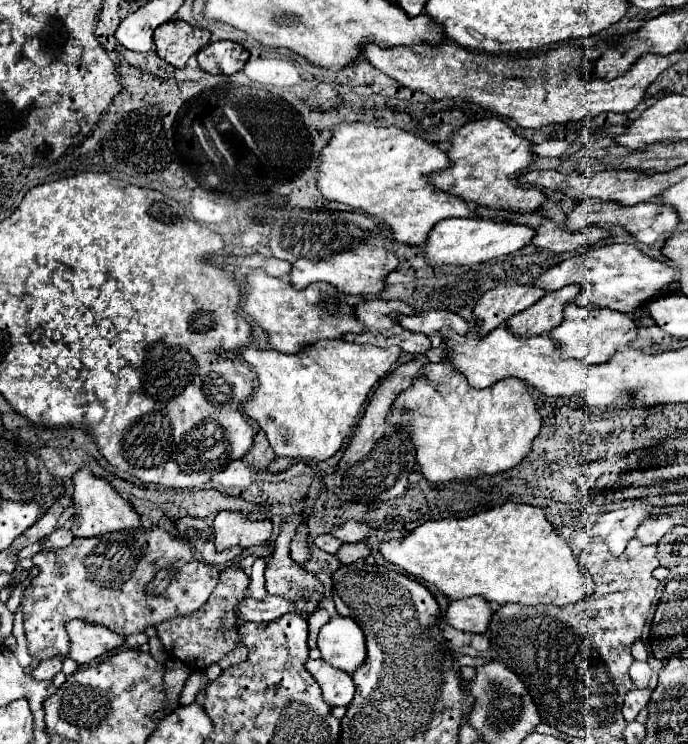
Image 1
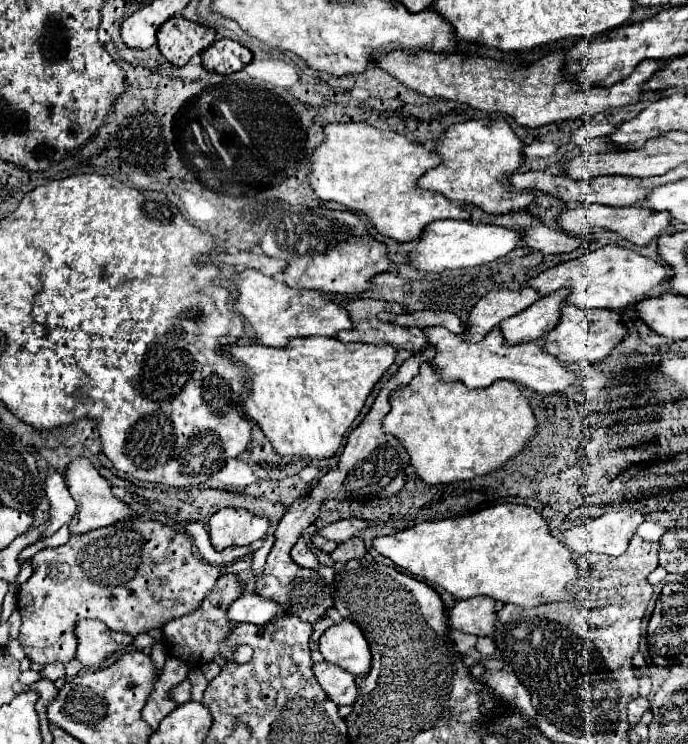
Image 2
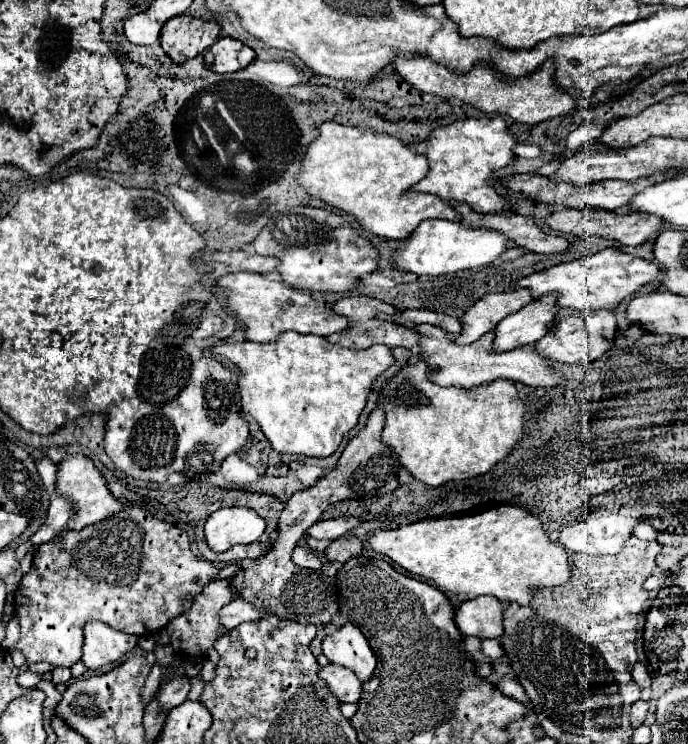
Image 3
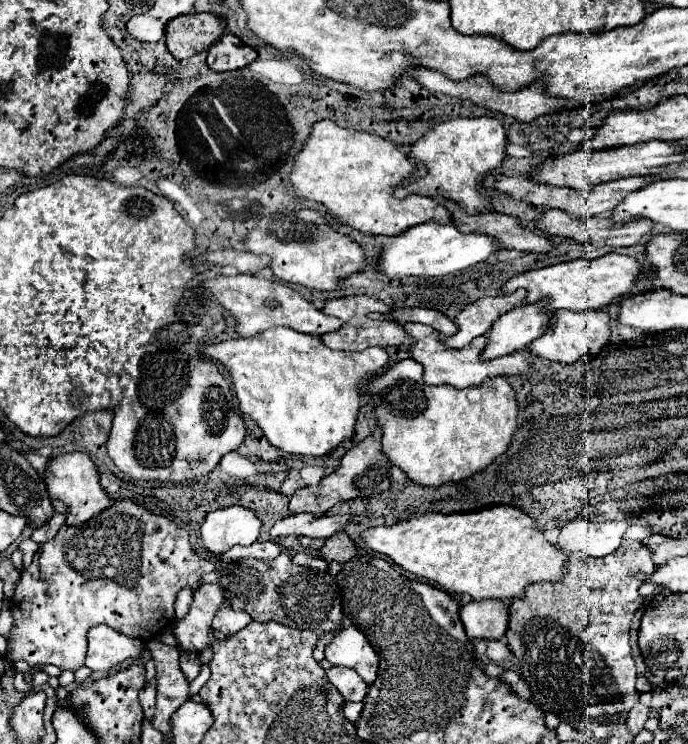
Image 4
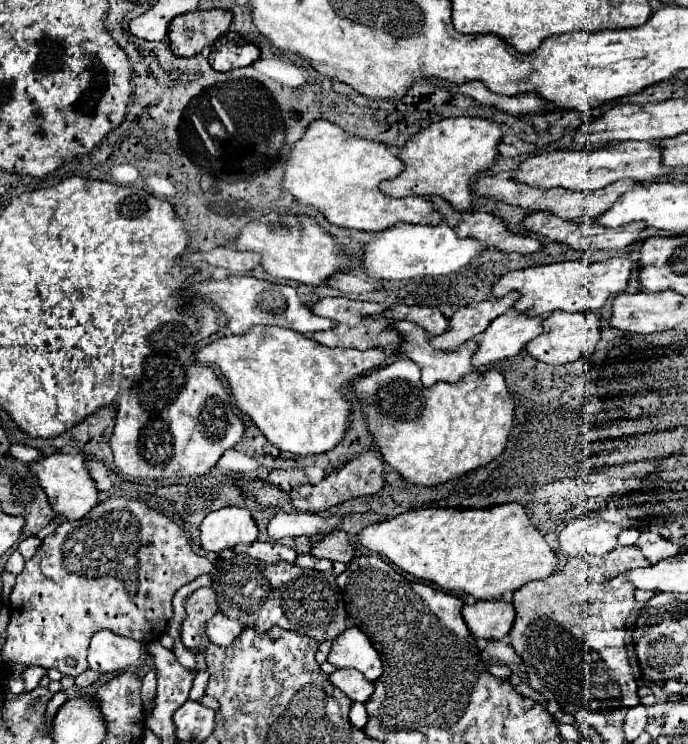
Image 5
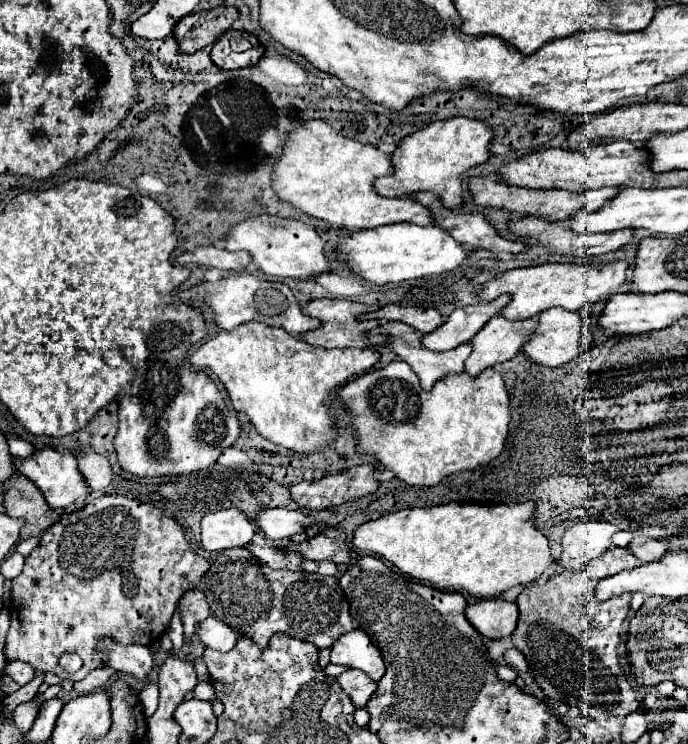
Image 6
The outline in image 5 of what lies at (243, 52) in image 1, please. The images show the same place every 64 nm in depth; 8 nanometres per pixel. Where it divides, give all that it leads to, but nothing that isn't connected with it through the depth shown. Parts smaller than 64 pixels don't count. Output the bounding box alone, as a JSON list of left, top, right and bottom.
[210,34,260,72]

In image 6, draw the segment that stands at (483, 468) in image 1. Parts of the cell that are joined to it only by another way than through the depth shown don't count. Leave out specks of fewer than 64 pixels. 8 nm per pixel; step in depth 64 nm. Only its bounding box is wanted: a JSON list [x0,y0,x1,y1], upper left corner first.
[336,360,510,486]

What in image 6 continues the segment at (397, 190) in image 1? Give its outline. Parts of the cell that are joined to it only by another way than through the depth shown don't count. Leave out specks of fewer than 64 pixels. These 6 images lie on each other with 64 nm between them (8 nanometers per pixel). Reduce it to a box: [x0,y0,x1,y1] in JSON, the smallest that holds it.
[272,120,432,230]

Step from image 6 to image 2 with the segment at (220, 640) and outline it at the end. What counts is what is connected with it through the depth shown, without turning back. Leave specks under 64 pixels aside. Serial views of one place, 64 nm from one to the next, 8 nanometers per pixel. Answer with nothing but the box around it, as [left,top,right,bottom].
[228,594,280,624]

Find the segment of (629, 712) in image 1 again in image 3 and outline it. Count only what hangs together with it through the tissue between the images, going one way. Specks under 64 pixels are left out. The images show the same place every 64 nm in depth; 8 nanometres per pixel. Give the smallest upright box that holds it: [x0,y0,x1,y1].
[630,700,648,728]

